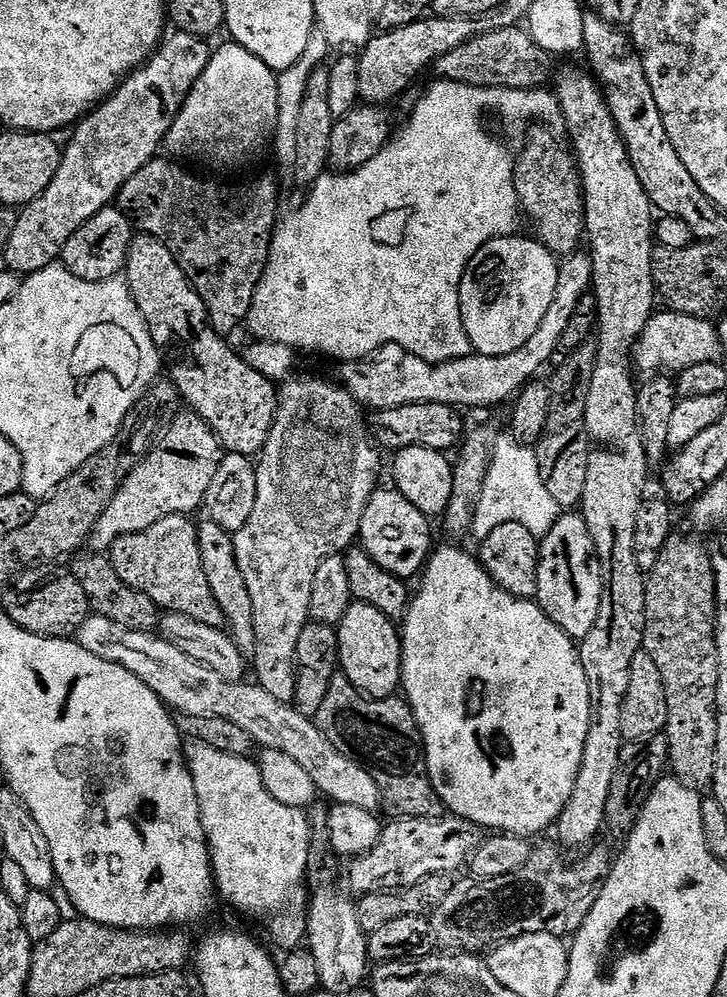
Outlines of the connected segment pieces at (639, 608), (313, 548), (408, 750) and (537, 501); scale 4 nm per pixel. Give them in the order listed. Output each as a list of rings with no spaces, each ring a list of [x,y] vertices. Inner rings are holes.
[[[568,68],[557,75],[554,80],[554,95],[560,104],[560,116],[568,127],[568,136],[572,139],[571,151],[578,167],[581,195],[584,198],[584,227],[586,244],[589,244],[588,257],[592,263],[592,298],[596,300],[596,316],[600,340],[596,344],[596,365],[593,378],[589,384],[589,398],[582,428],[587,438],[589,451],[585,489],[578,505],[581,516],[586,522],[590,538],[594,538],[595,554],[599,558],[599,573],[602,576],[602,602],[598,610],[598,622],[594,622],[594,630],[579,641],[578,651],[582,670],[586,670],[586,682],[590,686],[590,726],[582,738],[584,749],[580,752],[580,769],[575,769],[574,779],[570,784],[568,804],[560,815],[558,828],[564,831],[564,840],[572,848],[584,850],[596,839],[596,831],[605,827],[604,815],[606,806],[612,795],[612,786],[616,776],[622,770],[620,755],[626,749],[626,741],[622,735],[622,706],[626,698],[626,690],[630,686],[630,666],[634,662],[634,654],[644,647],[644,585],[645,573],[641,572],[638,558],[635,556],[635,515],[642,503],[640,487],[643,486],[650,467],[645,452],[640,452],[643,443],[637,428],[636,396],[637,385],[632,385],[633,361],[630,359],[630,345],[643,333],[643,328],[654,315],[652,303],[658,297],[658,284],[652,280],[654,260],[652,264],[652,248],[654,249],[654,209],[649,202],[644,188],[638,182],[628,150],[624,147],[624,139],[616,129],[614,118],[608,109],[608,101],[597,81],[587,71],[579,72],[576,68]]]
[[[298,376],[289,378],[279,385],[276,402],[276,421],[272,423],[272,429],[264,443],[264,449],[258,454],[258,463],[256,464],[258,498],[254,498],[254,511],[251,512],[246,526],[242,526],[242,530],[238,530],[234,534],[238,570],[242,570],[242,578],[246,578],[246,590],[250,590],[250,602],[254,606],[254,634],[256,635],[254,661],[256,660],[257,676],[255,676],[255,679],[262,682],[262,686],[267,692],[279,696],[283,704],[292,704],[292,699],[294,698],[298,638],[301,636],[304,627],[310,622],[310,590],[314,586],[314,574],[318,574],[318,566],[323,560],[351,549],[354,541],[359,537],[362,514],[370,502],[372,493],[378,487],[376,479],[380,476],[379,454],[381,455],[370,439],[369,429],[368,432],[364,429],[365,409],[349,392],[344,391],[343,387],[336,382],[331,384],[328,380],[315,380],[312,376]]]
[[[337,674],[330,682],[330,690],[326,690],[326,698],[322,698],[322,706],[314,719],[318,730],[322,730],[334,750],[361,764],[372,775],[374,782],[378,782],[383,807],[388,807],[393,812],[393,817],[405,820],[438,820],[445,815],[444,803],[434,790],[428,773],[428,759],[424,756],[420,727],[416,724],[407,699],[394,695],[385,700],[371,700],[369,696],[360,695],[343,674]]]
[[[501,435],[496,449],[493,450],[480,501],[477,502],[476,512],[472,516],[471,535],[476,535],[477,541],[482,542],[493,530],[498,530],[498,526],[510,521],[525,526],[526,530],[542,538],[555,526],[561,514],[562,510],[542,482],[535,449],[517,444],[511,435]]]

